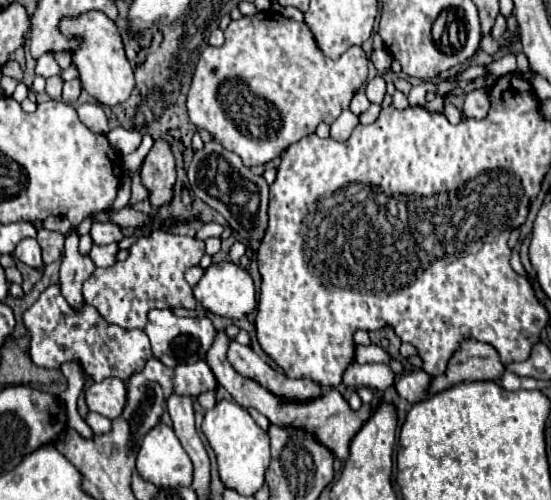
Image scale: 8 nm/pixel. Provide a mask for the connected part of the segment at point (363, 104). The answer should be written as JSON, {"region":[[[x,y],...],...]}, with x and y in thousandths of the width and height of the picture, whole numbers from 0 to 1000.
{"region":[[[648,182],[648,186],[644,186],[644,194],[637,198],[633,218],[637,218],[644,230],[655,230],[659,222],[666,222],[666,218],[670,218],[670,210],[673,210],[673,202],[666,198],[666,190],[662,190],[659,182]]]}

